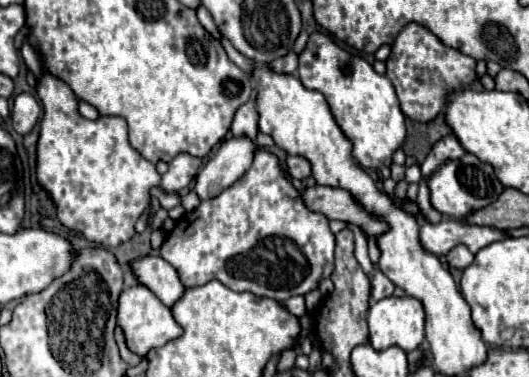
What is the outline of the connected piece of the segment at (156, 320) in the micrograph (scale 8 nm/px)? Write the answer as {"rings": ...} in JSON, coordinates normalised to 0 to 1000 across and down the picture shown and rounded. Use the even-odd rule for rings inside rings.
{"rings":[[[251,759],[229,775],[225,785],[225,822],[221,822],[221,859],[236,881],[236,902],[248,934],[274,944],[285,923],[301,923],[346,886],[346,870],[327,844],[319,812],[312,812],[278,759]]]}

